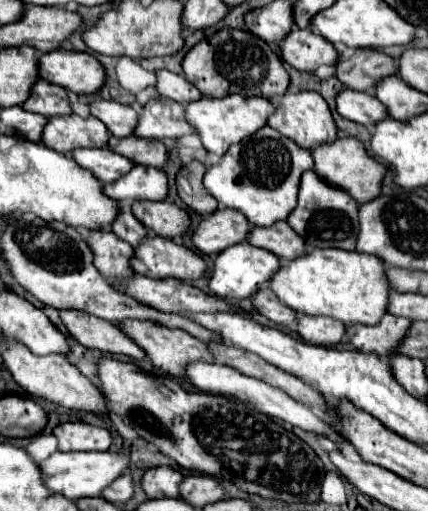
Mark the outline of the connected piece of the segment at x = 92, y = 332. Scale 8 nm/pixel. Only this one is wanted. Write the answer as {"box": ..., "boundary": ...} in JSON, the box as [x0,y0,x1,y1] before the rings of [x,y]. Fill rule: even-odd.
{"box":[60,311,146,359],"boundary":[[[60,311],[60,317],[70,331],[70,335],[80,341],[88,349],[98,349],[104,353],[122,353],[132,359],[146,359],[146,353],[134,345],[134,341],[126,339],[118,325],[108,323],[100,317],[92,317],[80,311]]]}

